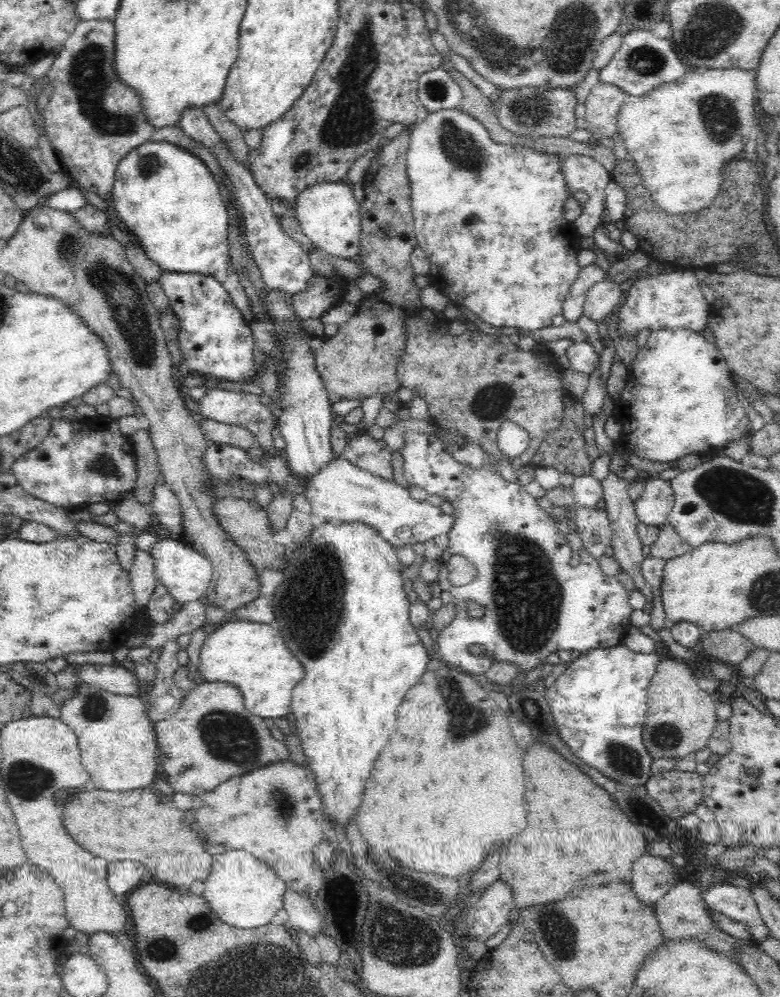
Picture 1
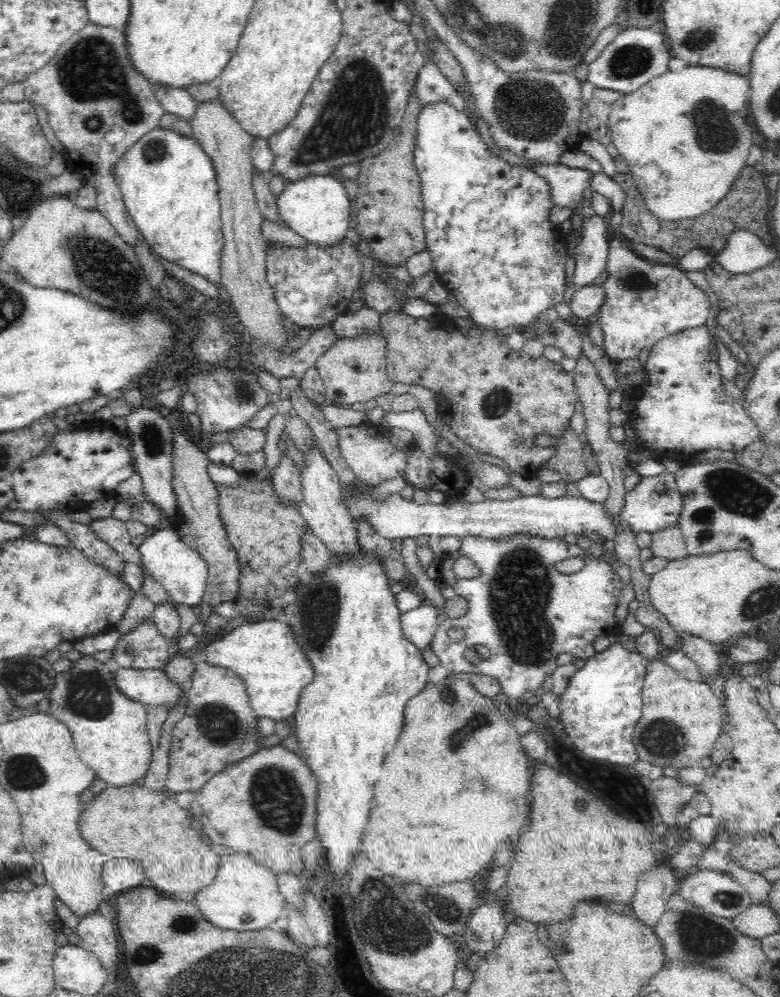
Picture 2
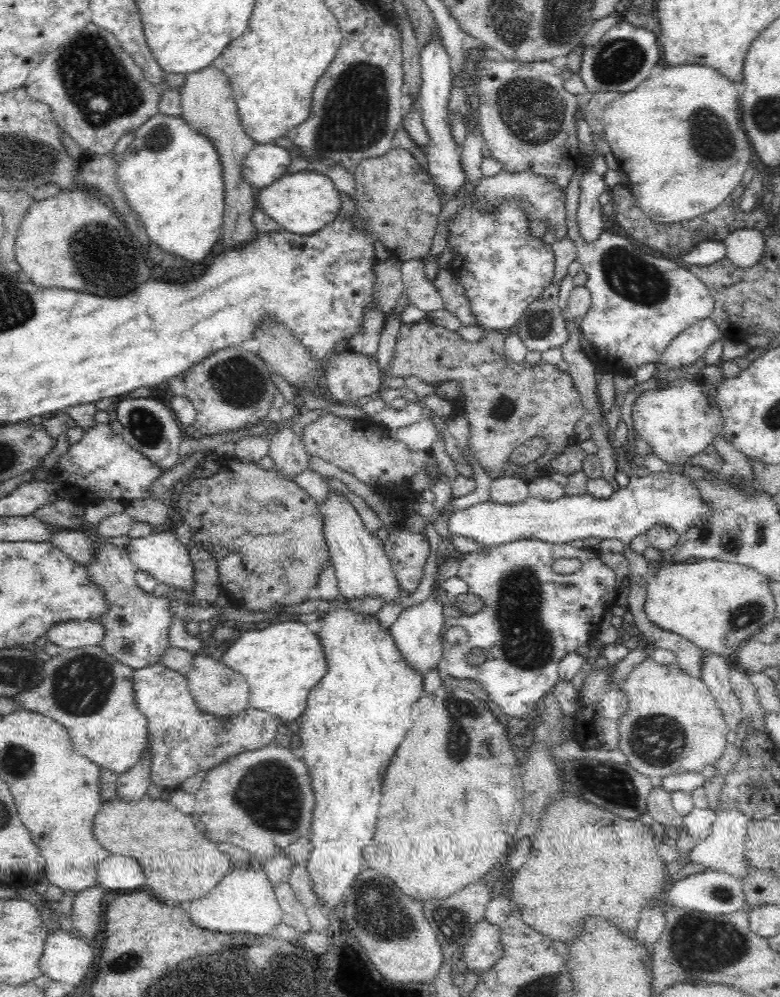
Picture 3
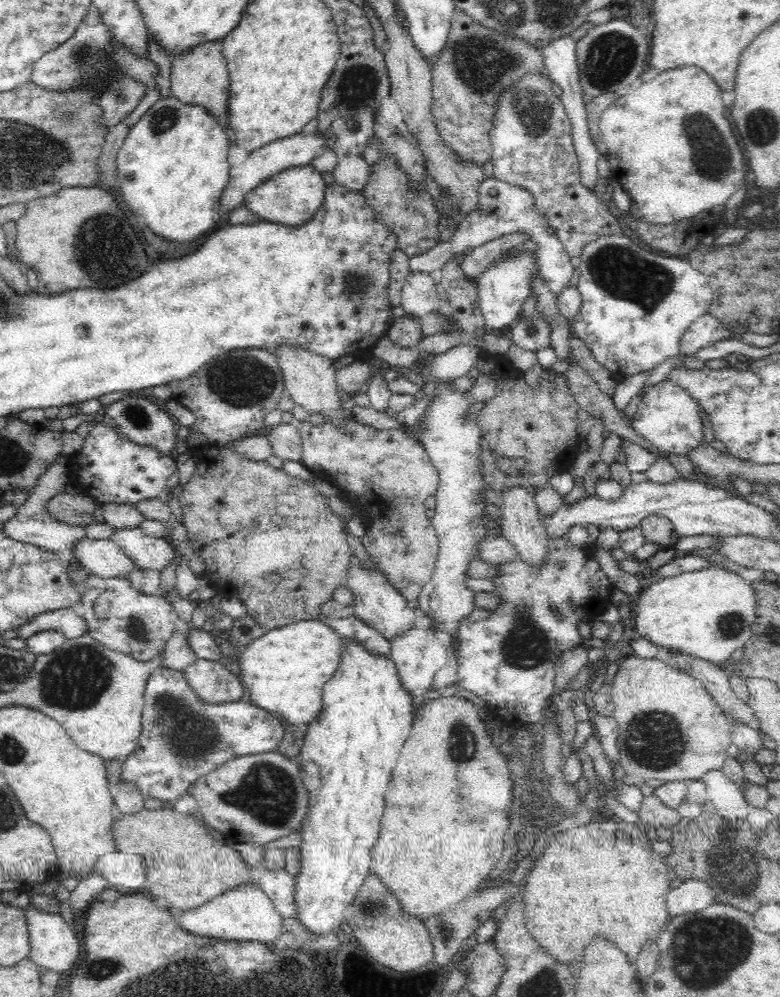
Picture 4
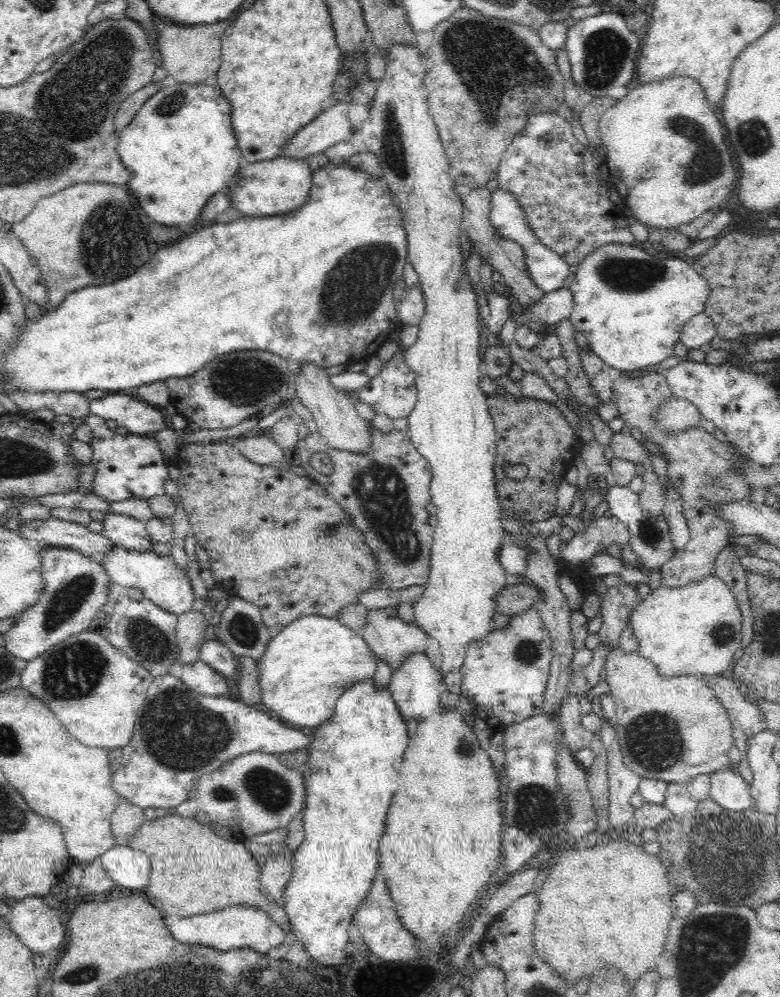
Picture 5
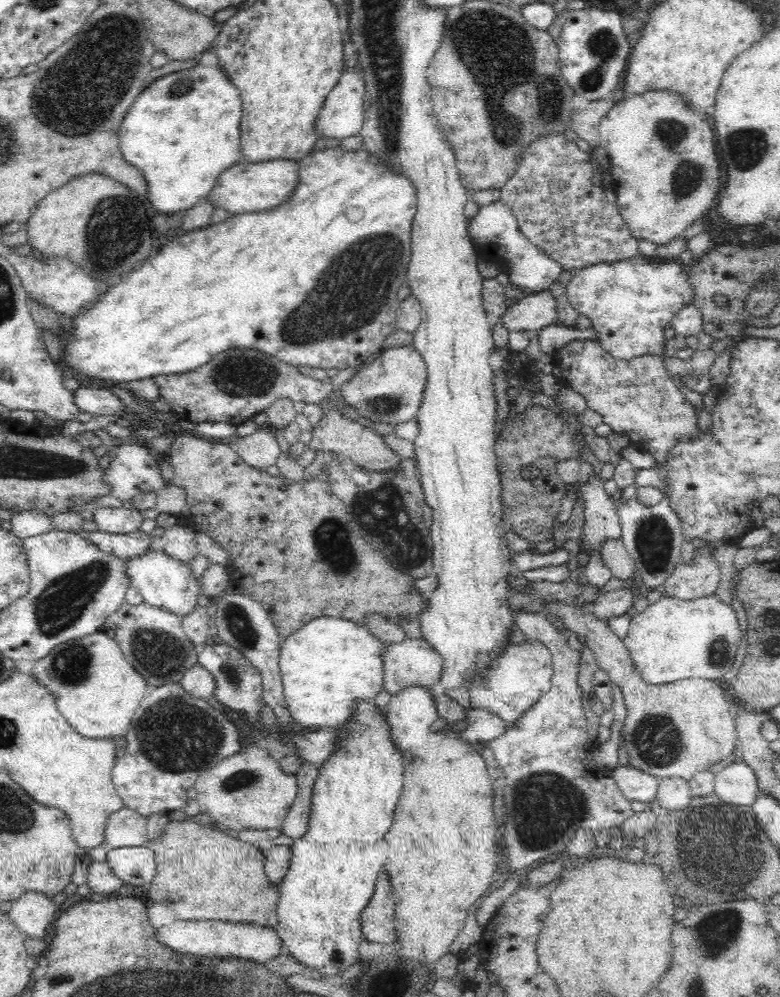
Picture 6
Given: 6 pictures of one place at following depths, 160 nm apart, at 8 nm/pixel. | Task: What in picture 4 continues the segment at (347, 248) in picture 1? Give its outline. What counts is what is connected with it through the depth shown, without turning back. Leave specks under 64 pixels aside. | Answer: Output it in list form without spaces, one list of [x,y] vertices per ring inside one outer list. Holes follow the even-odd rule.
[[[311,164],[286,168],[248,191],[242,205],[264,221],[286,226],[304,224],[322,204],[325,184],[320,174]]]

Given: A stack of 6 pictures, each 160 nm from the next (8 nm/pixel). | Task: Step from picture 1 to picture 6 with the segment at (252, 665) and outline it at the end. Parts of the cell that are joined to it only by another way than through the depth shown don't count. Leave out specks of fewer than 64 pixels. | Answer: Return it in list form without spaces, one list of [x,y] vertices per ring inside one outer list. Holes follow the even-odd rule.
[[[320,617],[308,622],[306,626],[303,626],[299,631],[294,634],[288,635],[284,642],[281,644],[279,667],[282,673],[282,682],[284,685],[284,698],[292,713],[293,720],[295,720],[298,727],[302,730],[309,729],[310,727],[317,726],[318,728],[324,728],[329,726],[334,728],[335,726],[344,726],[355,715],[355,704],[360,701],[374,701],[381,693],[384,678],[384,651],[386,642],[382,641],[376,635],[370,632],[370,629],[366,628],[363,624],[350,622],[340,618],[334,617]]]

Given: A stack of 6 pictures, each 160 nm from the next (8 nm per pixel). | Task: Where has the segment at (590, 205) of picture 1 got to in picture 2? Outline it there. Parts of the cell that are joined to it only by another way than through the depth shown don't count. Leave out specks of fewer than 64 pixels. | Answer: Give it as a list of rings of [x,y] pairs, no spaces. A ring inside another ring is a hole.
[[[532,165],[530,171],[548,183],[552,207],[576,210],[580,203],[590,204],[594,213],[604,216],[613,206],[608,199],[590,189],[591,172],[566,165]]]

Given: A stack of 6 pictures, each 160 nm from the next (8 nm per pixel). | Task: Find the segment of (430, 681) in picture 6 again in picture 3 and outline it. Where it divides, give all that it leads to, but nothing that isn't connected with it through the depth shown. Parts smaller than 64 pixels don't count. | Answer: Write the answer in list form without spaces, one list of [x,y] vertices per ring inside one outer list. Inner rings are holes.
[[[332,490],[328,500],[320,504],[320,515],[324,519],[324,536],[328,552],[332,557],[339,591],[347,602],[364,600],[368,596],[382,598],[383,604],[395,601],[406,594],[397,583],[390,559],[385,553],[382,542],[366,530],[360,516],[352,507],[349,499],[338,496]]]

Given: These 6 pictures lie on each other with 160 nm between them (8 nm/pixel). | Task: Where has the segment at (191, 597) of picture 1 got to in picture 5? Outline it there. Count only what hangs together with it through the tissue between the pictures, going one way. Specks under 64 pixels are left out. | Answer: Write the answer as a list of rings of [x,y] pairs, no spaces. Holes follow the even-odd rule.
[[[106,513],[102,524],[104,528],[101,533],[117,546],[138,552],[151,550],[152,540],[140,520],[122,514]]]

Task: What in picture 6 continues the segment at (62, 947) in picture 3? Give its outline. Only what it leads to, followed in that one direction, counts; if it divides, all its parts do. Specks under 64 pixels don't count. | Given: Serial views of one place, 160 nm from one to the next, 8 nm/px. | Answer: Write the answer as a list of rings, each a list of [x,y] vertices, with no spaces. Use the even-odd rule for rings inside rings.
[[[29,891],[13,902],[7,913],[20,933],[41,939],[56,919],[57,909],[58,906],[46,895]]]

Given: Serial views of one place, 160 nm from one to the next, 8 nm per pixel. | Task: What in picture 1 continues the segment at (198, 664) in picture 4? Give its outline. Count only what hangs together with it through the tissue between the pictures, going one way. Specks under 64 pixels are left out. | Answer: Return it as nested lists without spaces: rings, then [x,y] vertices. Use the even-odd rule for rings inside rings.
[[[202,682],[189,691],[174,716],[153,725],[157,745],[163,757],[162,778],[166,780],[173,792],[185,792],[194,797],[214,790],[220,782],[230,776],[246,774],[248,770],[266,766],[276,760],[286,760],[288,749],[283,741],[270,735],[267,722],[244,708],[243,694],[230,682]]]

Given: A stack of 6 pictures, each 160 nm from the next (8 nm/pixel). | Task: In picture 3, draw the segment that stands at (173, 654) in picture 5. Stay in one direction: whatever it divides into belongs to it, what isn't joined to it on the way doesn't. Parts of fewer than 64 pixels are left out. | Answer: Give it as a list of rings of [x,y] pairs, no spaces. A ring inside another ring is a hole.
[[[90,536],[93,540],[93,561],[87,566],[86,575],[88,581],[94,583],[98,589],[102,589],[104,593],[104,601],[108,610],[104,610],[100,614],[100,625],[104,627],[104,636],[101,638],[101,646],[112,658],[128,665],[133,670],[140,670],[141,668],[160,663],[160,658],[164,655],[165,650],[170,646],[169,644],[169,630],[172,620],[175,617],[169,605],[169,599],[166,597],[155,597],[152,593],[144,592],[135,581],[136,566],[130,560],[123,547],[112,545],[106,541],[96,539]]]

